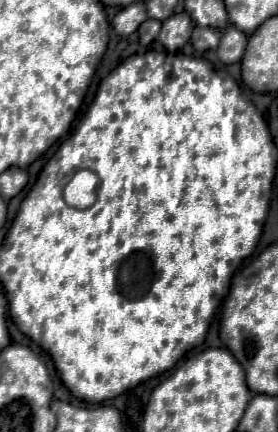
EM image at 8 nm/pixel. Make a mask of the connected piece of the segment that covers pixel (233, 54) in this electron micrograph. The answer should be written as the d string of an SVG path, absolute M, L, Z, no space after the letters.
M229 25L221 37L219 47L217 47L217 57L225 65L237 63L243 57L245 47L247 47L247 35L243 31L239 31L237 27Z

